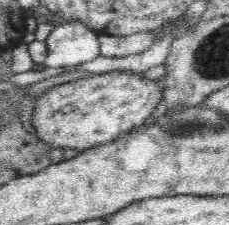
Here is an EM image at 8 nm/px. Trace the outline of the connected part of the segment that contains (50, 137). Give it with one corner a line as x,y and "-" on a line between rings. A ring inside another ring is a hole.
113,70
91,74
91,76
71,81
71,83
51,87
49,91
34,101
33,126
37,131
35,137
52,149
63,148
84,152
87,149
109,143
123,134
130,134
132,130
147,123
148,118
156,111
157,105
161,102
163,93
156,82
132,70

